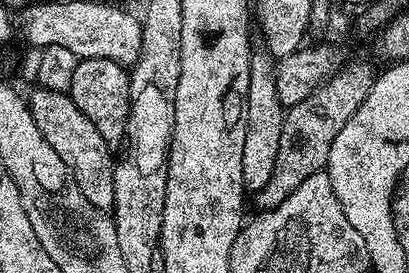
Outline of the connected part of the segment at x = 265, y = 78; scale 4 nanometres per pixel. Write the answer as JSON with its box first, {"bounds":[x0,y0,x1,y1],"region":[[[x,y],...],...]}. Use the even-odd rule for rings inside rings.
{"bounds":[242,51,286,194],"region":[[[264,51],[253,52],[246,103],[246,144],[242,147],[242,179],[249,194],[260,193],[270,181],[270,175],[274,175],[274,159],[278,159],[278,143],[282,139],[285,112],[286,106],[278,99],[273,58]]]}

